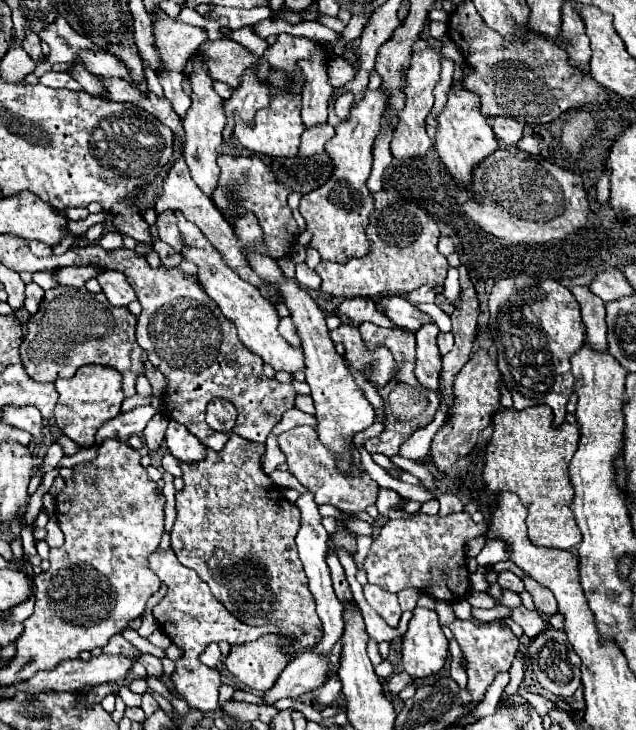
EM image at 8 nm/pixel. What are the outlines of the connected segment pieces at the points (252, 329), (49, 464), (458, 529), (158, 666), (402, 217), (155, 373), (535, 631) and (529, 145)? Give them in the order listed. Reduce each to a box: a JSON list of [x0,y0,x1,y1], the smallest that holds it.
[[175,211,303,374],[41,443,64,478],[363,512,487,602],[137,654,165,678],[315,190,447,298],[145,360,167,396],[511,606,551,638],[517,134,539,154]]

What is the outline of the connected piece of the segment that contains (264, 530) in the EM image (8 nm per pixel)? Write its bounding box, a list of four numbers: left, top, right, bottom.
[171,434,321,652]

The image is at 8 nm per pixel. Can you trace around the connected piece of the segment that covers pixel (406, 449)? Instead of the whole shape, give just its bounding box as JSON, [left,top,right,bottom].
[399,400,445,460]

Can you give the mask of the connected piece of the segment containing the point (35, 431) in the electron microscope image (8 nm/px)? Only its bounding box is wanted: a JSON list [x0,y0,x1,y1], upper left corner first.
[3,406,43,440]

